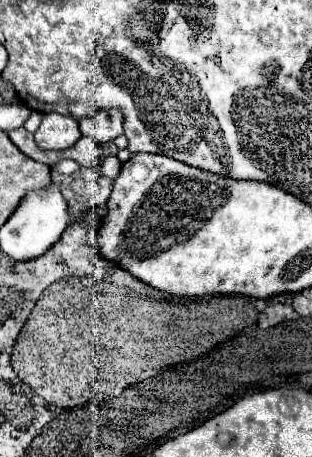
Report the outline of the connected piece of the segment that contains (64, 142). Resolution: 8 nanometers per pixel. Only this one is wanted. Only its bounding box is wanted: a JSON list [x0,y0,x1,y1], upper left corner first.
[35,112,81,150]

